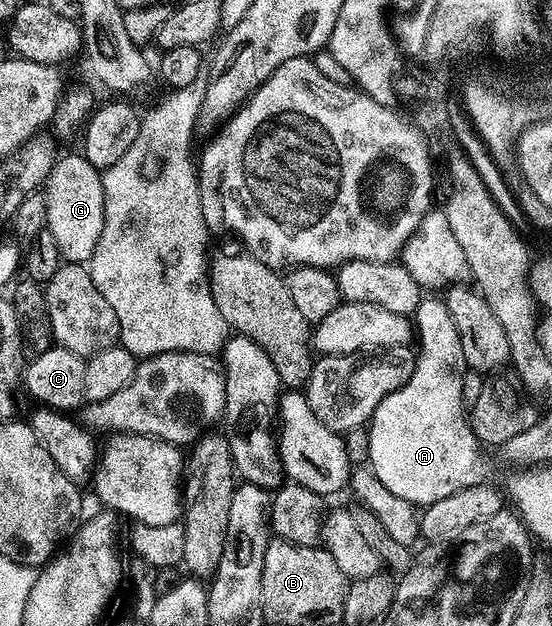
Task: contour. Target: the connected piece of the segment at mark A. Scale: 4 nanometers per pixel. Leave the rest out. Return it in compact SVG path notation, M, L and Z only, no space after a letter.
M432 297L423 298L423 305L426 311L416 308L412 316L412 327L416 332L416 343L418 339L418 355L414 359L414 371L408 377L408 381L400 389L396 389L388 397L384 397L384 401L380 401L380 405L375 409L373 417L368 424L368 432L370 431L370 460L369 466L372 468L374 476L388 489L392 489L392 493L396 493L396 497L404 497L415 505L425 505L436 501L440 497L452 497L452 493L456 493L465 487L474 487L477 483L483 482L486 476L486 463L482 460L483 444L478 442L474 436L474 430L470 428L470 420L468 418L468 408L466 407L461 395L461 383L450 383L450 333L444 335L440 321L434 315L432 309Z

